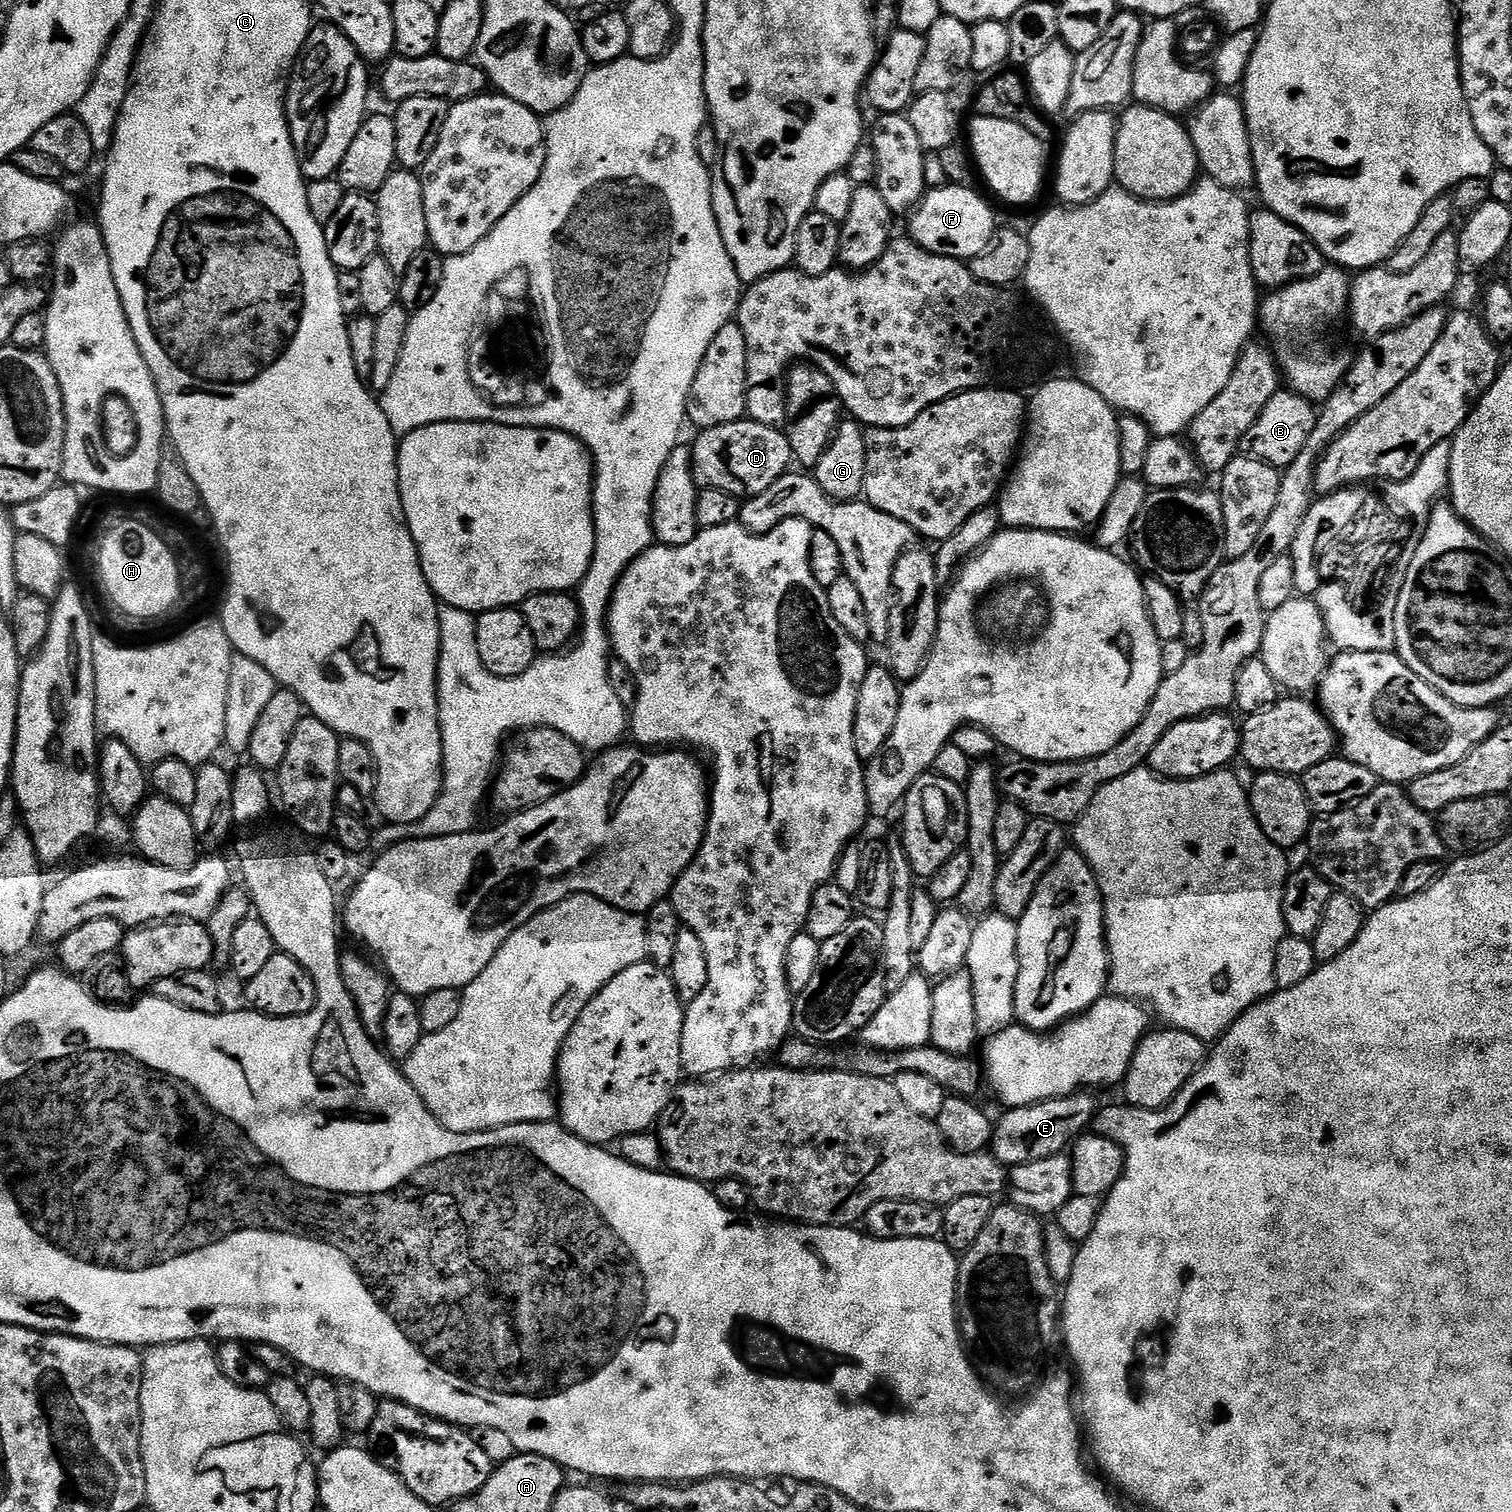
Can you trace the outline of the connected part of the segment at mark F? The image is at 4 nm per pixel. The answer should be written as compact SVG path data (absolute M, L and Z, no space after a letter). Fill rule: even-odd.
M972 186L931 189L911 213L907 221L907 235L918 246L939 256L967 262L982 254L992 243L998 231L998 223L991 206L974 189Z

